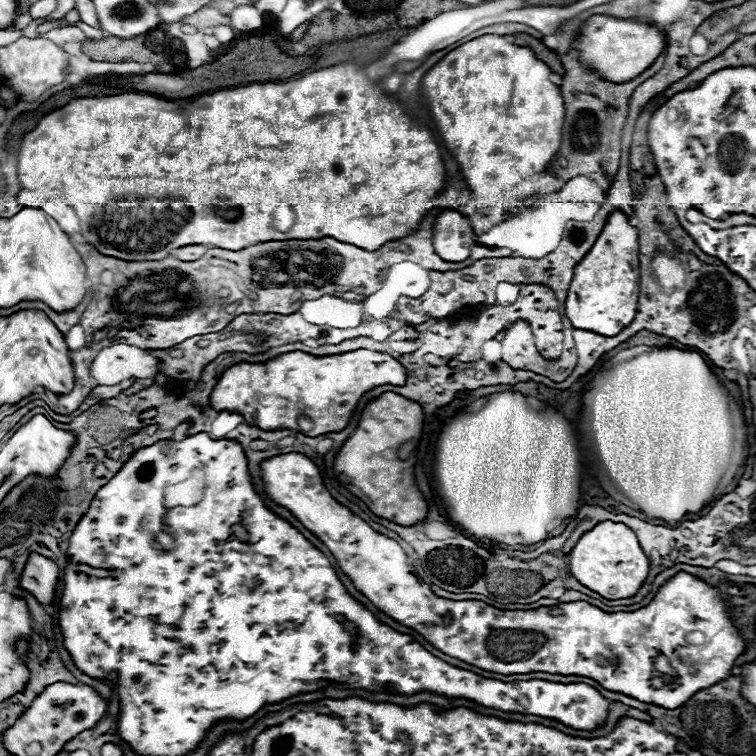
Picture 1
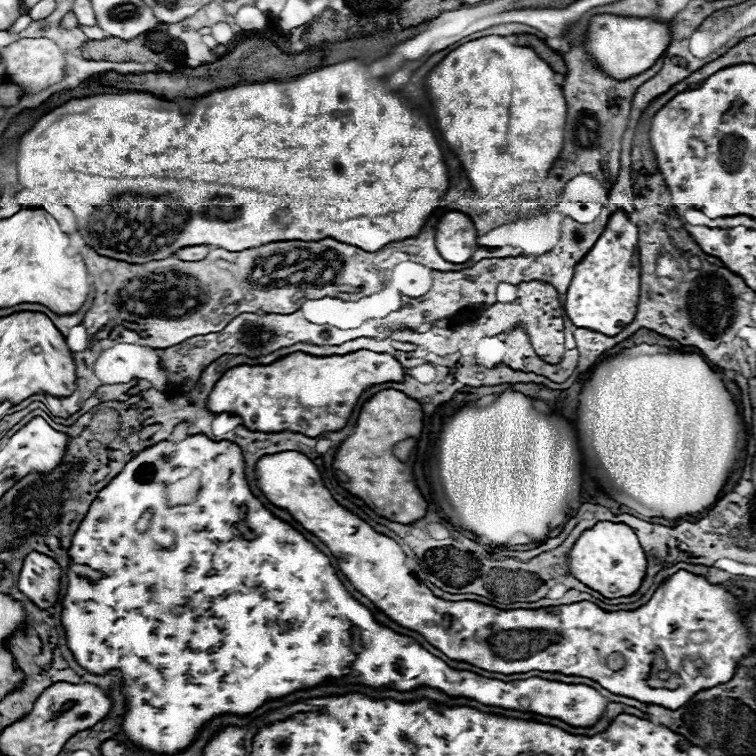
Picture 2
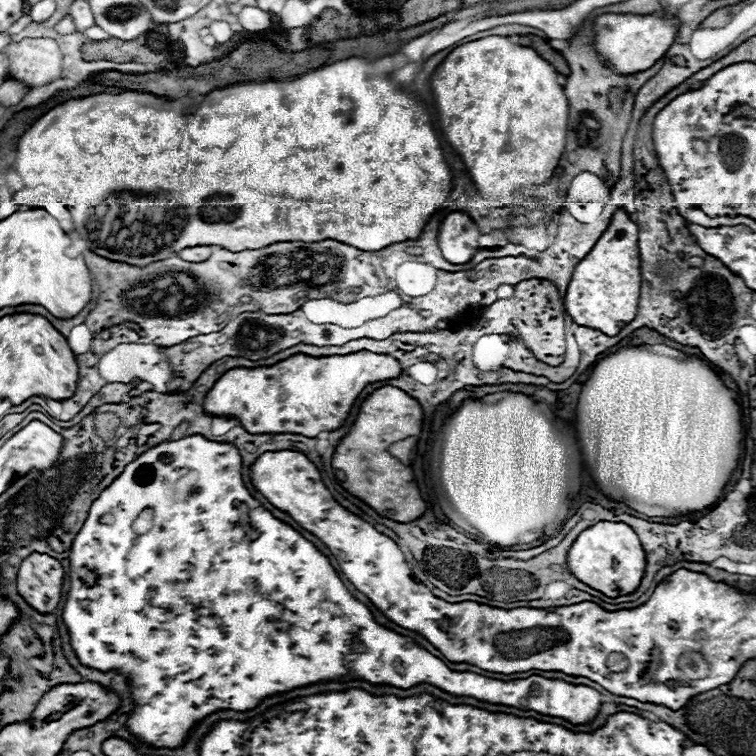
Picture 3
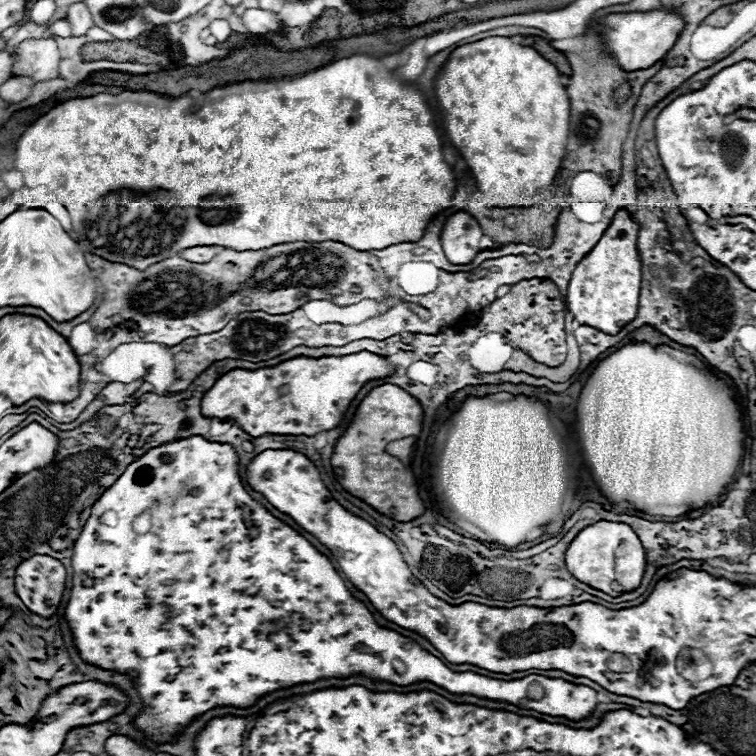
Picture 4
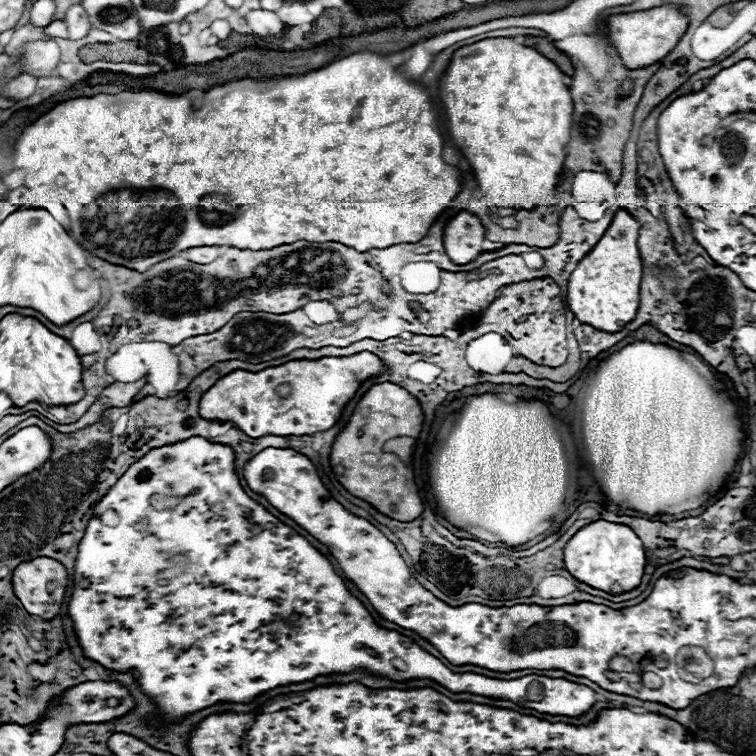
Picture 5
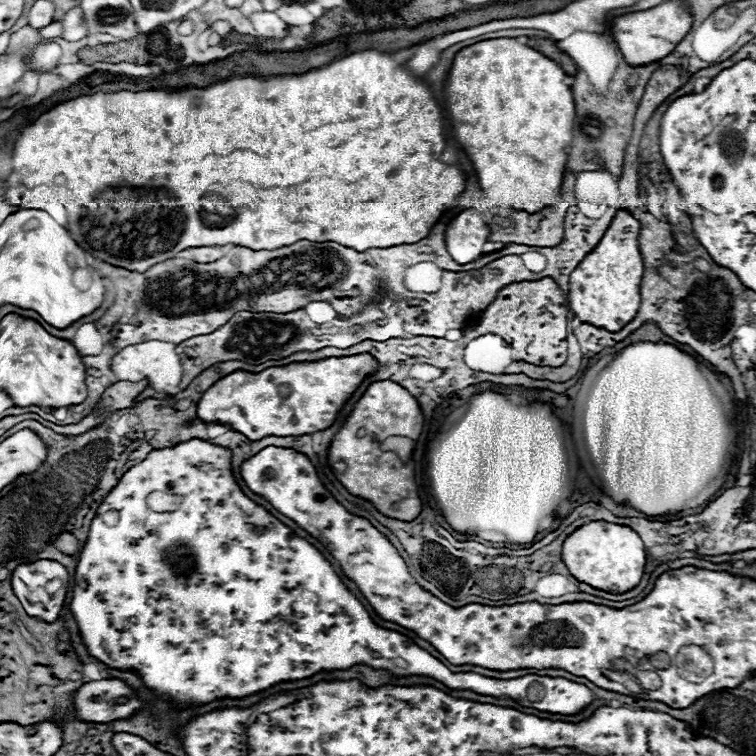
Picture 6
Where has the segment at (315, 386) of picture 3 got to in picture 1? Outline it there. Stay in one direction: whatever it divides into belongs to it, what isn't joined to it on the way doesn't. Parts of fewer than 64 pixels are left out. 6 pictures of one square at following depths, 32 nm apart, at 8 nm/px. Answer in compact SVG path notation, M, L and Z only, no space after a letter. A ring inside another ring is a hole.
M354 350L344 354L332 354L332 356L312 356L306 352L288 352L282 354L266 364L236 364L228 368L216 388L210 394L210 408L216 412L238 412L244 416L244 422L248 426L256 426L260 430L294 430L302 432L298 426L300 416L308 416L314 424L312 430L304 432L306 436L320 436L326 432L340 432L346 428L358 400L364 392L372 390L380 384L404 384L406 382L406 368L384 352L372 352L372 350Z

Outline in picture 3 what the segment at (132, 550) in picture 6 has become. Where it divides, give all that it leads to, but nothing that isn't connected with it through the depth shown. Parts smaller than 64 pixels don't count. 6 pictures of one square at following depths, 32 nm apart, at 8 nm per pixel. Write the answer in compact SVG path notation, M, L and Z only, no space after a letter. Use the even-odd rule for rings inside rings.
M194 434L194 436L188 436L188 438L176 440L176 442L158 444L156 448L150 448L148 452L140 454L132 464L128 464L124 468L124 472L108 488L104 488L104 492L92 504L88 520L84 522L84 526L78 532L76 540L72 542L70 566L72 566L74 572L70 574L70 592L68 592L68 600L66 600L64 614L62 614L64 624L68 626L72 648L74 648L74 652L80 658L82 664L86 664L90 668L96 668L96 670L102 670L102 672L118 670L120 674L124 674L130 680L130 688L132 688L132 694L134 694L134 700L136 700L136 710L128 720L128 730L134 732L134 736L138 740L142 740L144 744L156 746L156 748L162 748L162 746L174 748L174 746L182 744L188 730L196 722L200 722L204 716L208 716L210 712L224 710L224 708L252 710L266 696L272 696L272 694L278 694L278 692L288 692L292 688L314 684L314 682L320 682L320 680L326 680L326 678L362 678L362 680L371 684L386 682L386 684L398 688L410 688L410 686L420 684L420 682L428 682L428 684L440 686L442 690L446 690L450 694L456 694L456 696L474 696L478 700L490 700L490 702L496 702L496 704L516 706L516 708L522 708L522 710L534 710L534 712L540 712L540 714L564 718L572 724L584 724L584 722L594 720L602 700L600 700L600 694L590 686L582 686L582 684L574 686L574 684L568 684L564 680L550 680L550 678L542 678L542 676L530 676L530 678L524 678L524 680L502 682L502 680L486 678L486 676L480 676L480 674L474 674L474 672L454 672L440 658L436 658L428 650L422 650L416 644L412 644L410 638L400 636L394 630L388 630L388 628L376 624L372 612L346 590L344 582L338 578L338 572L332 568L330 560L322 552L318 552L312 542L308 542L304 536L300 536L292 526L288 526L282 520L274 518L258 500L254 500L250 496L250 492L244 486L240 470L242 470L242 458L240 458L236 446L232 446L228 442L212 442L212 440L206 440L200 434ZM190 472L198 474L196 492L190 498L182 500L182 502L174 502L176 482L180 478L188 476ZM144 510L152 510L152 530L148 530L146 534L136 534L132 524L138 518L138 514L144 512ZM104 514L114 516L112 524L100 522ZM78 570L86 570L92 576L92 580L84 582L78 576Z

